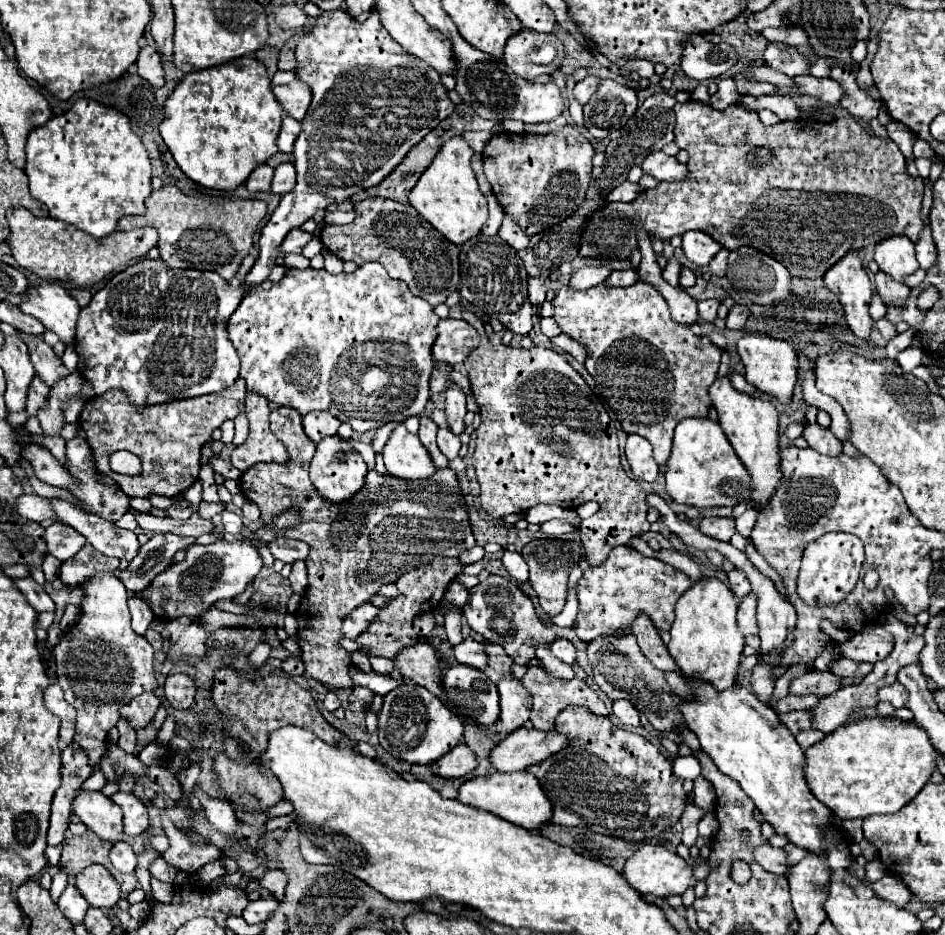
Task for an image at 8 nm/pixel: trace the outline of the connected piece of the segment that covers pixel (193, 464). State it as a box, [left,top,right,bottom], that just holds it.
[80,379,244,499]

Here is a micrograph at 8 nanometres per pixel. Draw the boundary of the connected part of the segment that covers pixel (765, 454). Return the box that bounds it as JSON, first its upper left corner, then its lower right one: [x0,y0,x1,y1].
[710,377,782,511]

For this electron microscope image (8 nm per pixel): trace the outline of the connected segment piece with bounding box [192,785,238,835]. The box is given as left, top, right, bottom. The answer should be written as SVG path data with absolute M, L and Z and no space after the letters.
M194 785L194 791L196 799L204 805L206 809L206 817L208 821L220 829L222 833L226 835L234 835L236 827L238 827L238 821L236 821L236 815L232 813L232 807L228 805L228 801L220 801L220 799L210 799L198 785Z

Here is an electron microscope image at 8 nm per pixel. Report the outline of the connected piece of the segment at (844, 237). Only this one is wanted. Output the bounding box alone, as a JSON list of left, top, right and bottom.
[580,101,924,279]

